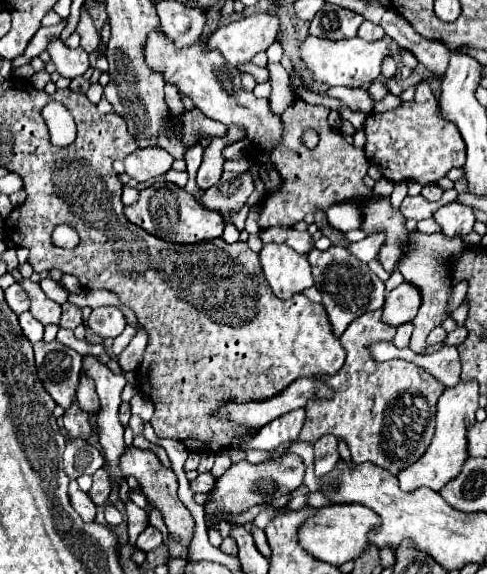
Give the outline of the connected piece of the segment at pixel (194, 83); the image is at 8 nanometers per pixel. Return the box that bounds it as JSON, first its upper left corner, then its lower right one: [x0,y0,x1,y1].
[144,30,280,148]

